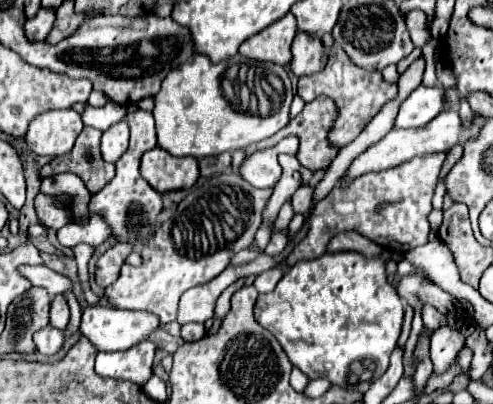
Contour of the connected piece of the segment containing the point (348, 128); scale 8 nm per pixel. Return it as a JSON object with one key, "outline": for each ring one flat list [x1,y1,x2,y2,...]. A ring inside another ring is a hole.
{"outline":[[330,46,328,48,328,64,322,72,314,74,314,76,306,76,298,80,298,88,296,94,304,100,304,102,312,102,318,96,328,96,334,100,336,108,338,108,338,116,328,132,328,142,332,148,342,148,346,144,350,144,366,126,368,122,380,112,380,108,390,102,396,100,398,96,398,86,396,84,388,84,380,72,376,70,364,70,360,66,356,66,342,48,338,46]]}

